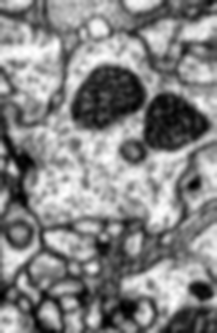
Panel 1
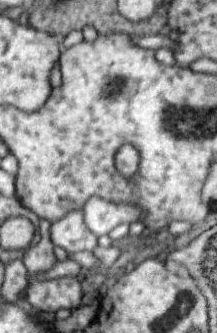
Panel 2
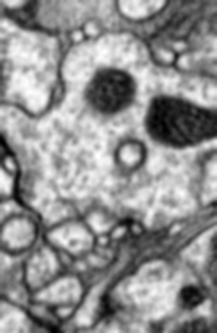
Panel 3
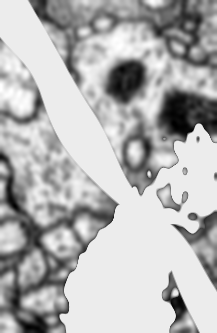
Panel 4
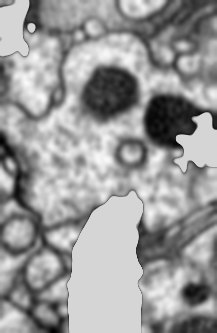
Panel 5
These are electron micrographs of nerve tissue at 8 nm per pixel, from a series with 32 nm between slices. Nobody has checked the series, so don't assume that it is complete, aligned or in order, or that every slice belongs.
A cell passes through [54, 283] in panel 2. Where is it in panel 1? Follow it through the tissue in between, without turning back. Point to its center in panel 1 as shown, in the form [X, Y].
[70, 287]

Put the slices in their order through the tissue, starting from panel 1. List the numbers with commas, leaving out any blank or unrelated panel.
1, 5, 3, 4, 2

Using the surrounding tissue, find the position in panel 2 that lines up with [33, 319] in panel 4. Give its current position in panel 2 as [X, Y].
[43, 312]

